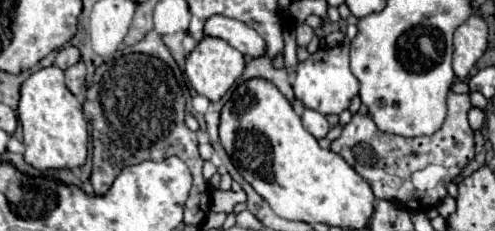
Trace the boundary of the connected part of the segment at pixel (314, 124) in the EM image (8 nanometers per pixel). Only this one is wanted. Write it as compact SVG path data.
M305 109L305 113L303 113L303 125L317 139L323 139L329 133L327 117L321 115L321 113L317 113L317 111L313 111L313 109Z

